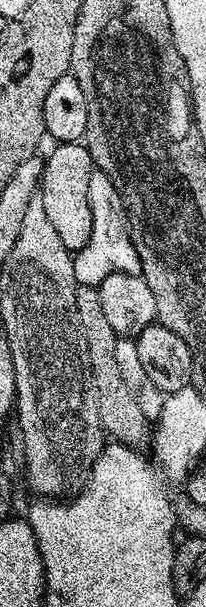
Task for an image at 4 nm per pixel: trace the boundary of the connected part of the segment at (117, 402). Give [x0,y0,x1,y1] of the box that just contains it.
[76,285,151,449]

